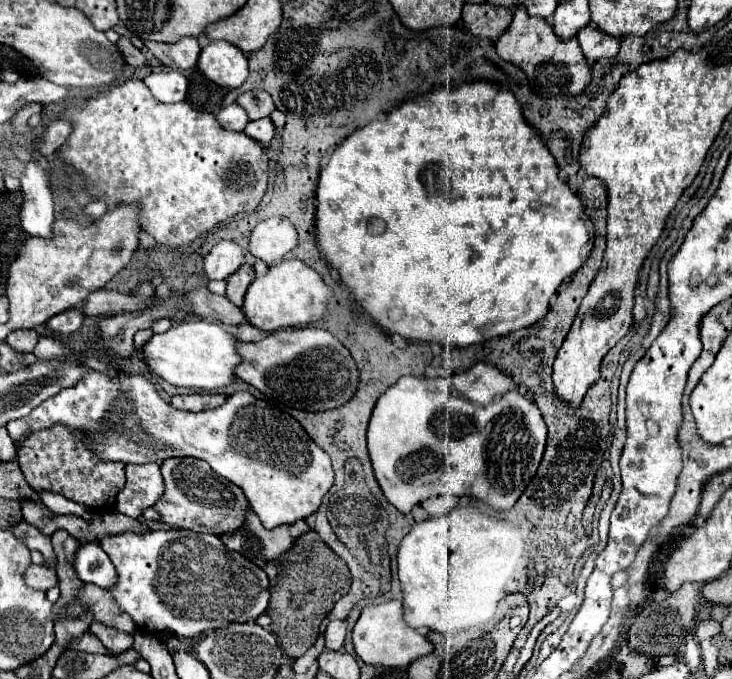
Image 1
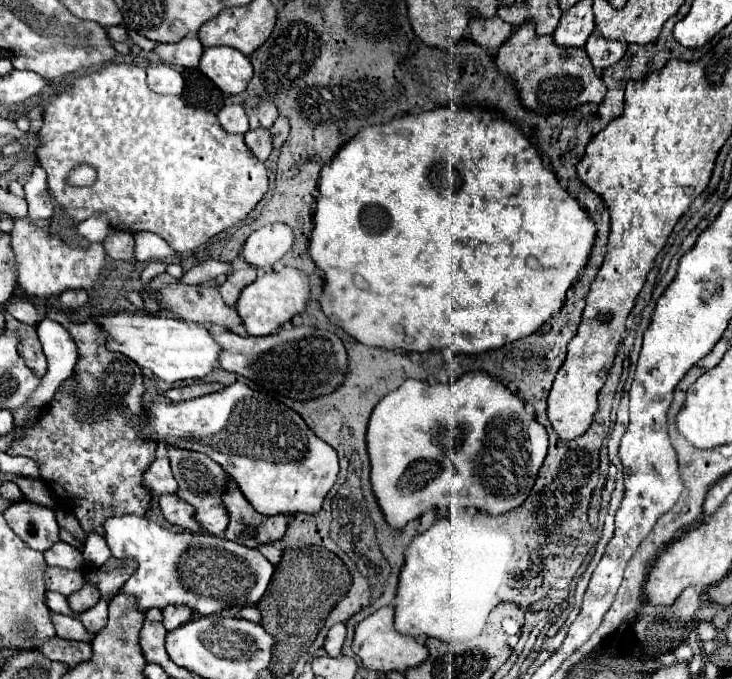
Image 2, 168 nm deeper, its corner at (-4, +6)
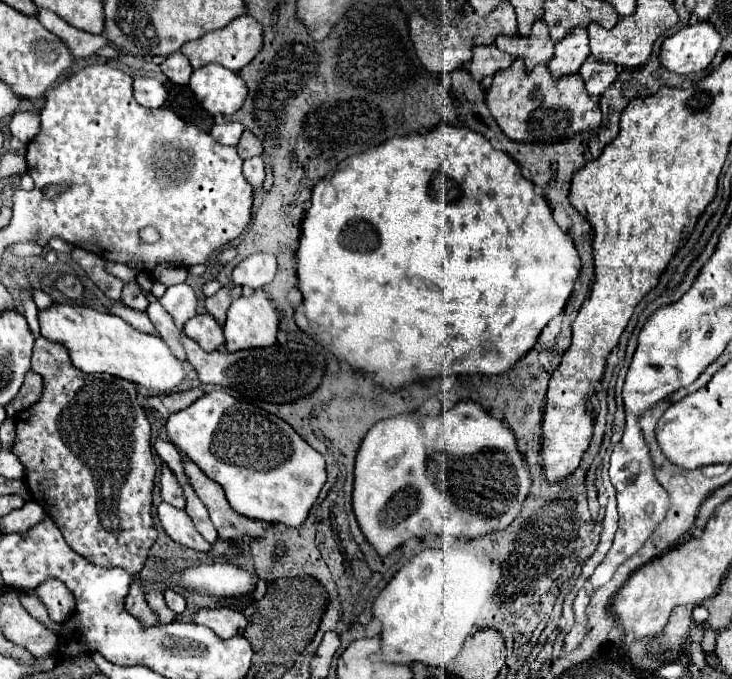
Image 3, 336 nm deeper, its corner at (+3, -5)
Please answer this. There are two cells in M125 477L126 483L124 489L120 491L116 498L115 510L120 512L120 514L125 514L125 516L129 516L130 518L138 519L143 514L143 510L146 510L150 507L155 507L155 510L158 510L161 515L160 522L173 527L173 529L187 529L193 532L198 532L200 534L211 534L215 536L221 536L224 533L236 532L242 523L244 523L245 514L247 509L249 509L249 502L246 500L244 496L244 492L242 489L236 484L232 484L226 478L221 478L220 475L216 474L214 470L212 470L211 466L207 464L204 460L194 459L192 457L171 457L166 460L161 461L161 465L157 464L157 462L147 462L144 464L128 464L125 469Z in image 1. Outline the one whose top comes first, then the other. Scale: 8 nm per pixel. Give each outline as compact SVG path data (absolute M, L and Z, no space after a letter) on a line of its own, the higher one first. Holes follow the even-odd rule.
M171 457L161 461L165 491L156 501L160 522L173 529L187 529L200 534L221 536L236 532L244 523L249 502L242 489L221 478L204 460L192 457Z
M157 462L128 464L126 483L116 498L115 510L130 518L138 519L143 510L156 505L165 491L161 465Z

